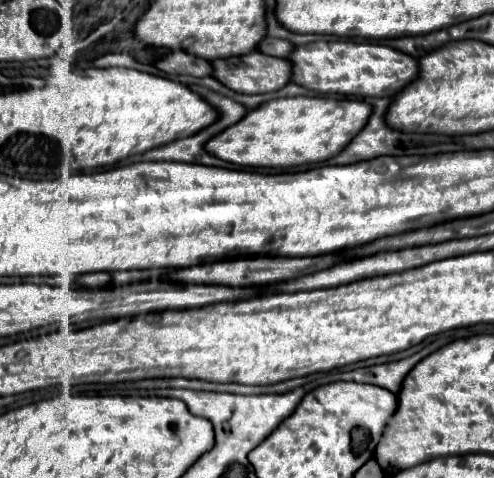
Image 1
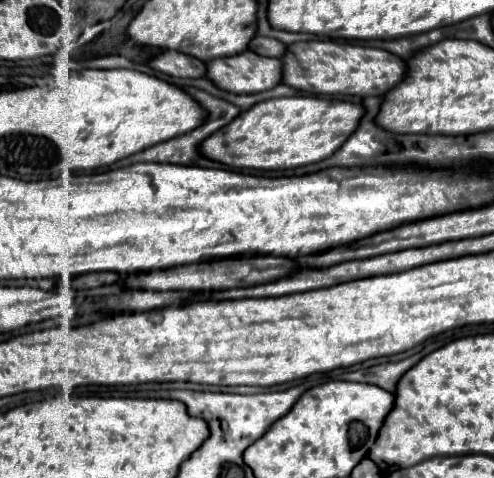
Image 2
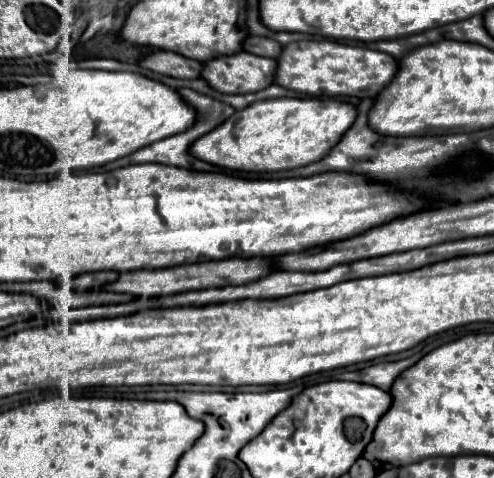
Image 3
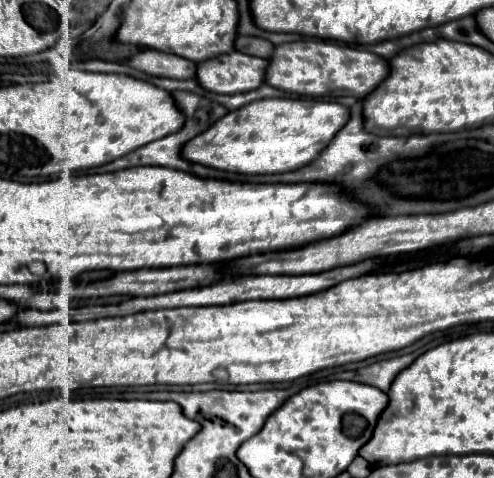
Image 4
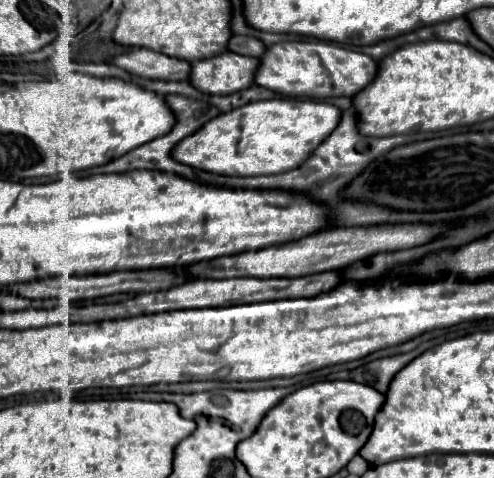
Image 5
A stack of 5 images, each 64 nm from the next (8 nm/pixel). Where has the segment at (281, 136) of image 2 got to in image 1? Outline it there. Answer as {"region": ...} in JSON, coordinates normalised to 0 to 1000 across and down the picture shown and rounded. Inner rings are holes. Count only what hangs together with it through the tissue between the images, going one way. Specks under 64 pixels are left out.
{"region":[[[599,201],[547,209],[506,230],[486,255],[433,285],[417,314],[482,347],[583,351],[656,339],[692,318],[717,285],[733,276],[753,243],[753,222],[737,209],[684,209],[652,201]]]}

